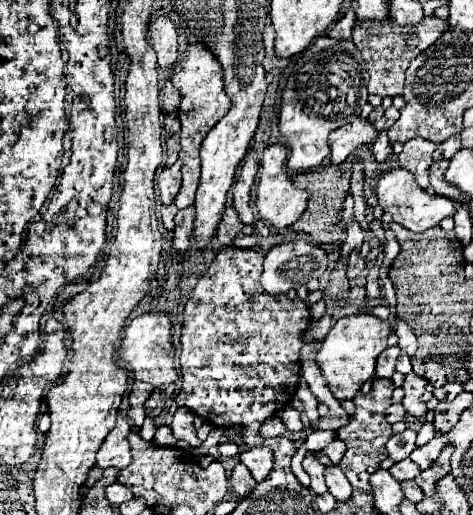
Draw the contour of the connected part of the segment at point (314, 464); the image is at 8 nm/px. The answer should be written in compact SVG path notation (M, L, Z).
M308 452L306 458L304 458L304 462L302 462L302 468L312 478L312 490L314 490L314 494L324 494L328 488L324 484L324 466L320 464L320 460L314 458L312 452Z

